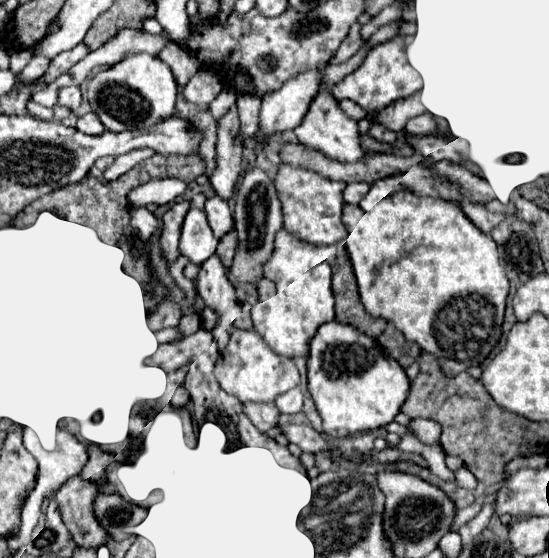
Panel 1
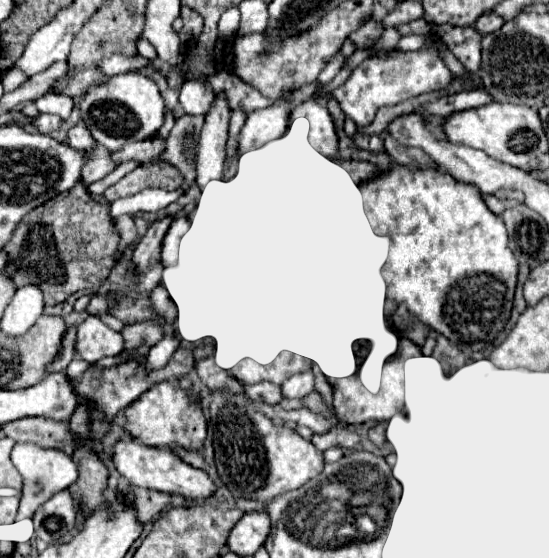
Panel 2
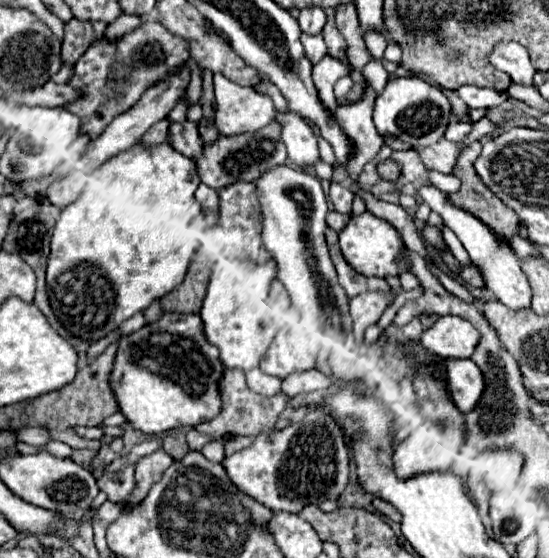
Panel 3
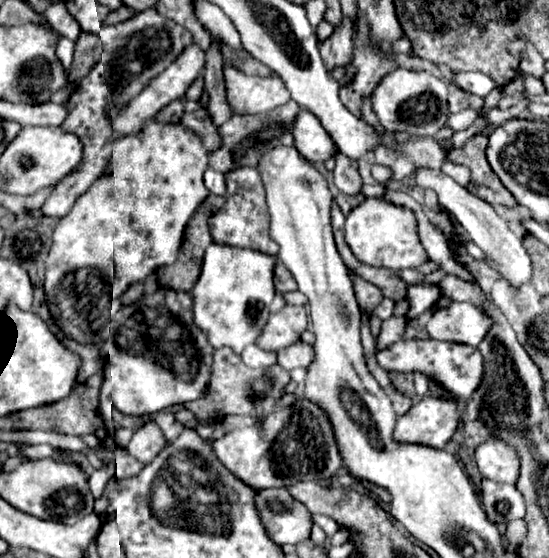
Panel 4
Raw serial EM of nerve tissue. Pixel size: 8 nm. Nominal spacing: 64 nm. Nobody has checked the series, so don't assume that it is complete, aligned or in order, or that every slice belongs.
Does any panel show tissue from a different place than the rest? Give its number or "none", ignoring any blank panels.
none

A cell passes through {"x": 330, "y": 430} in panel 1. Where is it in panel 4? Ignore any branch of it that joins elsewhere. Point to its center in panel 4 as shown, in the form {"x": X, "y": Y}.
{"x": 153, "y": 356}

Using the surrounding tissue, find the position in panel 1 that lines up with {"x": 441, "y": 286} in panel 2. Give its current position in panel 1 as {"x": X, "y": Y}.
{"x": 428, "y": 298}

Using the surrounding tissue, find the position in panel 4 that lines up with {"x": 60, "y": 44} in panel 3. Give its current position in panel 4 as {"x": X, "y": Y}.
{"x": 67, "y": 64}

